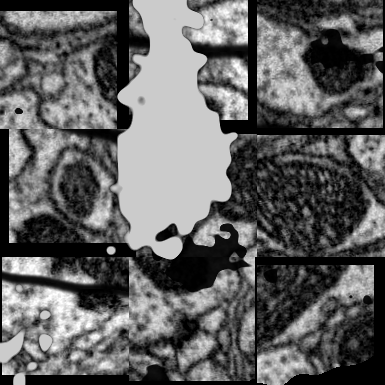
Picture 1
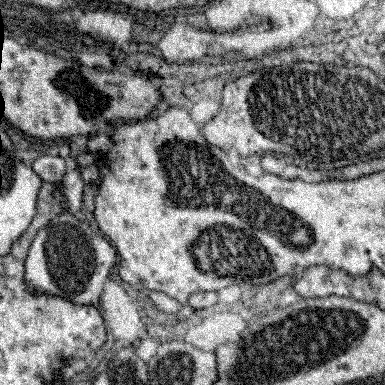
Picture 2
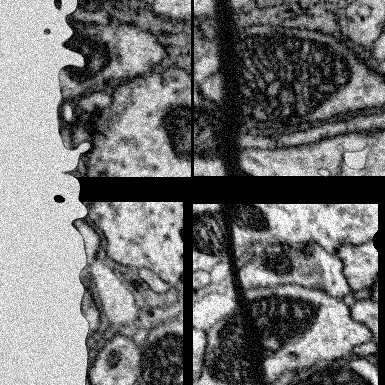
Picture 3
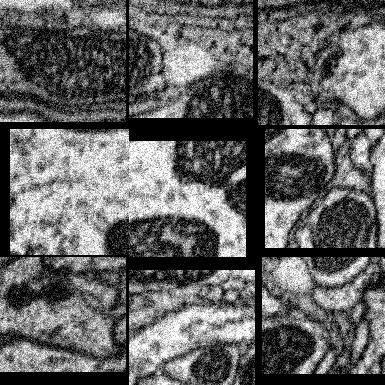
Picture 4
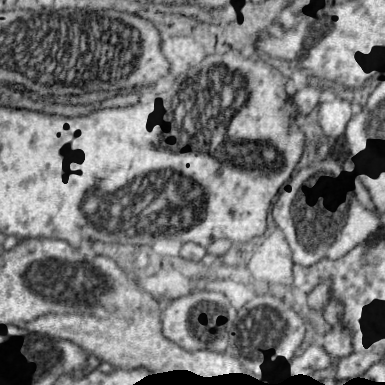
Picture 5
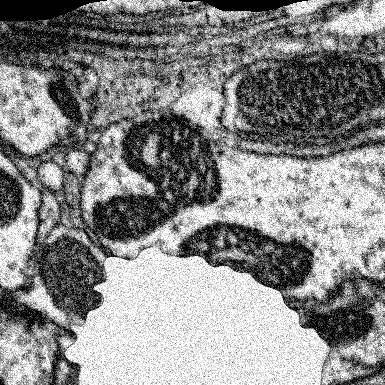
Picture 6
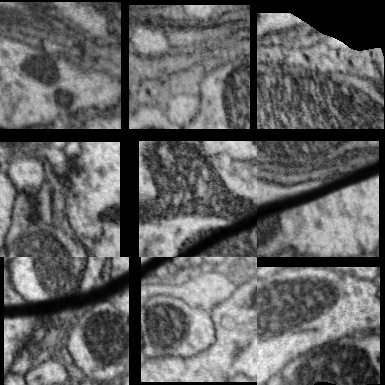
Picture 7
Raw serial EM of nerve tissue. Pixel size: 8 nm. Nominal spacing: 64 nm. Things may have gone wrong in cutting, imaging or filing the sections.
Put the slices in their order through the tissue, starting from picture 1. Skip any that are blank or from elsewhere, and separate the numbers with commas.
1, 3, 2, 7, 5, 6, 4

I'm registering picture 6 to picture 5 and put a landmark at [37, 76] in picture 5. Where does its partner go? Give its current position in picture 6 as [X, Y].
[344, 121]

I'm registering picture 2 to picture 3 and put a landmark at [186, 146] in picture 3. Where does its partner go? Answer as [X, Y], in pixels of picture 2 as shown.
[186, 191]

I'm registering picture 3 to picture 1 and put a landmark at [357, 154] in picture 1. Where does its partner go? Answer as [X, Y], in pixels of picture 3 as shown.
[337, 30]

